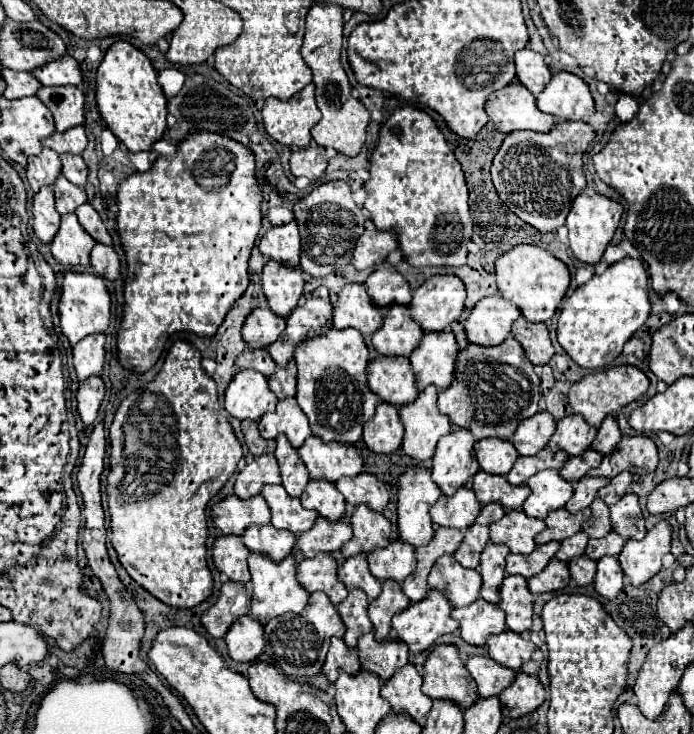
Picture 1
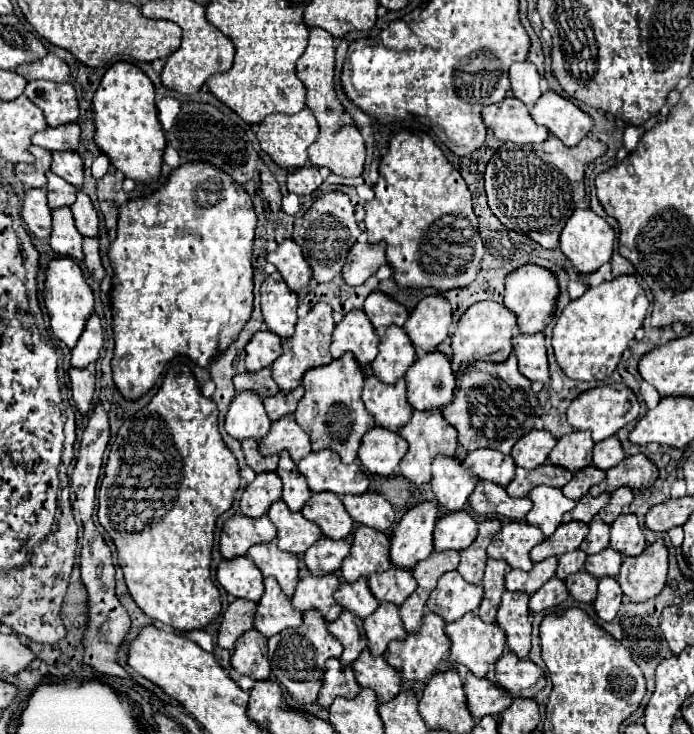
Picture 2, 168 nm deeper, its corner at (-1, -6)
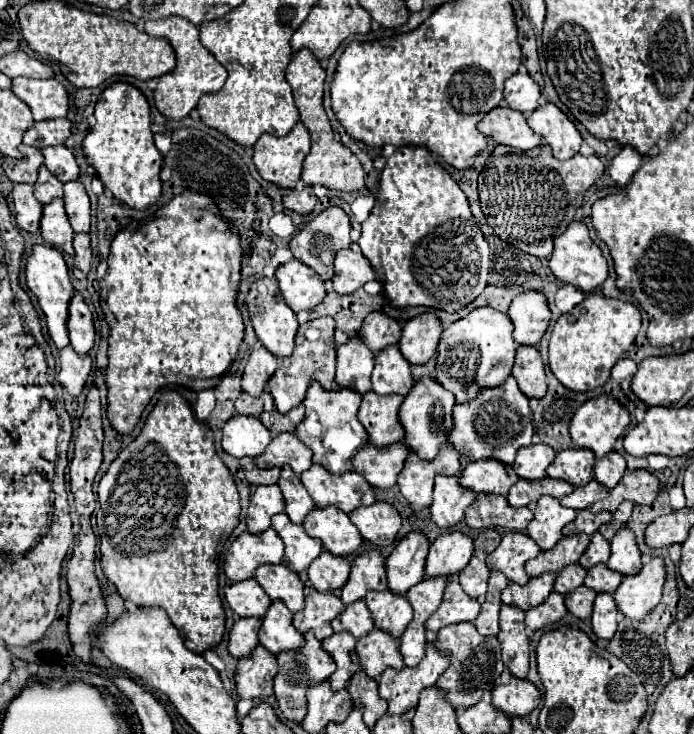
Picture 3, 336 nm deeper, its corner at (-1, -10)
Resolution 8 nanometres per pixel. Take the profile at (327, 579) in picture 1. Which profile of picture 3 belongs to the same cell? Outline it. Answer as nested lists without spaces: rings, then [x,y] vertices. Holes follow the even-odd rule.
[[[312,591],[306,597],[306,607],[302,611],[294,613],[294,627],[300,633],[312,631],[318,641],[324,641],[324,637],[332,635],[330,621],[336,615],[340,615],[342,609],[344,609],[344,605],[342,605],[340,597],[336,597],[334,593]]]

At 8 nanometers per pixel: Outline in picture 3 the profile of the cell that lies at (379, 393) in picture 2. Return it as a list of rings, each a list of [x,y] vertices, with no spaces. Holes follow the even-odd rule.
[[[374,391],[362,395],[358,421],[368,431],[368,441],[374,447],[388,447],[404,437],[404,429],[398,423],[398,409],[404,397],[400,395],[376,395]]]

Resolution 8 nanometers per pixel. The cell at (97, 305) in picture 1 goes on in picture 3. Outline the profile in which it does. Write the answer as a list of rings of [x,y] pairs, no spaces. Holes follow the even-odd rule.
[[[36,243],[32,247],[32,253],[26,259],[26,267],[24,267],[24,275],[26,275],[26,285],[28,289],[38,297],[38,305],[46,317],[46,327],[48,327],[48,335],[54,341],[54,345],[58,349],[70,345],[68,339],[68,329],[66,329],[66,321],[68,321],[68,303],[70,297],[74,293],[74,287],[70,283],[70,271],[64,263],[64,257],[60,251],[56,251],[50,245],[44,243]]]

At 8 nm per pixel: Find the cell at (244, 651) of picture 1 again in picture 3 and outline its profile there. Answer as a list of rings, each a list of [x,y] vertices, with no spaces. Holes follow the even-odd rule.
[[[262,645],[246,659],[238,661],[236,667],[236,691],[240,699],[266,699],[270,697],[272,683],[276,677],[276,657],[270,655]]]

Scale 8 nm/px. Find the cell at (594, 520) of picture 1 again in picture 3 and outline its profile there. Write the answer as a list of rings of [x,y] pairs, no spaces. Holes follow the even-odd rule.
[[[594,533],[592,539],[590,539],[590,545],[586,549],[586,553],[580,557],[580,565],[584,569],[590,569],[598,563],[606,563],[610,557],[610,543],[600,535],[600,533]]]

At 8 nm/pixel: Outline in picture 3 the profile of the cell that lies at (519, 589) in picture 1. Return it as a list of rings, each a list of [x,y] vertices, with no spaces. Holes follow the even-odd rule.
[[[502,605],[498,641],[502,647],[502,661],[508,671],[518,679],[526,679],[530,665],[530,641],[524,625],[524,611],[512,605]]]

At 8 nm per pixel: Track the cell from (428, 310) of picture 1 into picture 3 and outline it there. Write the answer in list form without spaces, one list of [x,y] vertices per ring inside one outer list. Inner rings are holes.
[[[422,313],[406,321],[398,349],[410,365],[424,365],[436,353],[440,333],[442,323],[438,317],[434,313]]]

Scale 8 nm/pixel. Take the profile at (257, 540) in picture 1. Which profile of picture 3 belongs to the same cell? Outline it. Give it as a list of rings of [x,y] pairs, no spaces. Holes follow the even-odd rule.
[[[262,565],[254,577],[272,601],[284,601],[284,605],[296,613],[304,609],[304,583],[292,569],[284,565]]]

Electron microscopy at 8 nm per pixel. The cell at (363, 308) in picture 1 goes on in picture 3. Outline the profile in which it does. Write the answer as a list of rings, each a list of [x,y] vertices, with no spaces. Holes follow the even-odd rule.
[[[358,337],[338,347],[336,367],[338,367],[336,369],[338,389],[348,387],[360,395],[370,391],[370,373],[374,367],[374,353]]]

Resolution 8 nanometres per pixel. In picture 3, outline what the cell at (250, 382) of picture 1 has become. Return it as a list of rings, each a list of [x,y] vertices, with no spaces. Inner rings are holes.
[[[234,415],[224,425],[222,449],[232,457],[258,457],[266,451],[270,441],[272,435],[258,417]]]

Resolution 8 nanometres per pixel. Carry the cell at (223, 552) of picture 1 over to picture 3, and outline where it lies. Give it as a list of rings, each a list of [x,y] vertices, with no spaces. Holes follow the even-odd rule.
[[[246,579],[242,583],[230,583],[224,589],[224,595],[226,595],[230,609],[238,617],[260,617],[262,619],[272,603],[268,595],[264,595],[264,589],[256,583],[256,579]]]

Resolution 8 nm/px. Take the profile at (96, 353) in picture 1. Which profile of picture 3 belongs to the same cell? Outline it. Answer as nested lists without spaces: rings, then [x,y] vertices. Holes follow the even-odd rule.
[[[74,291],[72,303],[68,307],[68,337],[70,345],[76,353],[86,355],[94,345],[94,319],[88,311],[88,305],[84,303],[82,295]]]

